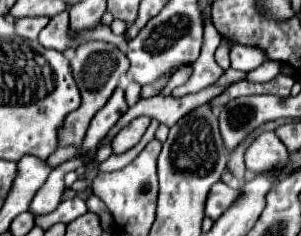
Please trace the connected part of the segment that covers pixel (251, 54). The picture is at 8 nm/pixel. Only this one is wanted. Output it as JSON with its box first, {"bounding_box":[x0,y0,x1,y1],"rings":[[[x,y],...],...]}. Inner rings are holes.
{"bounding_box":[224,38,268,72],"rings":[[[224,38],[230,42],[230,61],[231,68],[250,72],[256,67],[260,67],[264,61],[268,61],[266,55],[262,53],[262,49],[254,49],[254,47],[246,47],[246,45],[238,45],[238,42],[228,38]]]}

